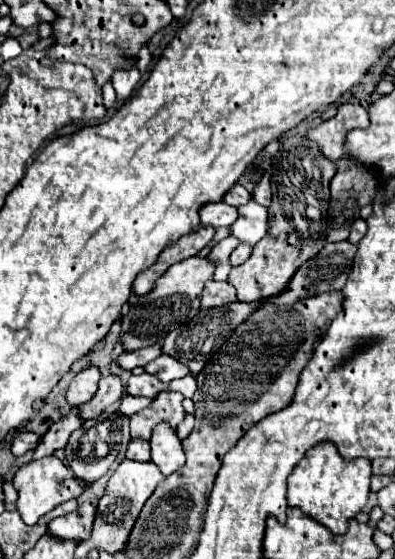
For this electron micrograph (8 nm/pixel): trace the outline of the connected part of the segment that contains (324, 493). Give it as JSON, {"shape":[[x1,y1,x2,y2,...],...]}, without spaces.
{"shape":[[320,443,304,455,288,477,286,501,288,507,298,507,336,535,344,535,348,531,348,521,354,519,368,501,370,477,372,471,368,459,360,457,344,461,332,443]]}

